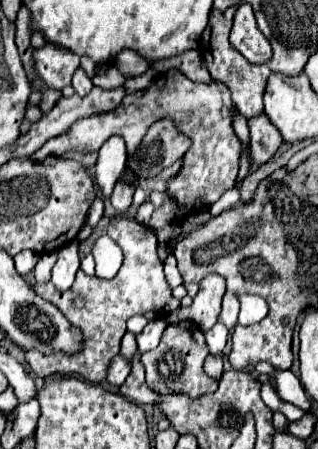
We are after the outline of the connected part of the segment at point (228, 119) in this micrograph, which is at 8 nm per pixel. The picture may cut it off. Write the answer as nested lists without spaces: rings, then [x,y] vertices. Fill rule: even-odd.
[[[178,70],[162,74],[158,82],[144,92],[126,96],[112,112],[94,114],[74,122],[66,134],[50,138],[42,146],[42,150],[38,150],[38,154],[30,156],[30,160],[40,162],[48,156],[62,156],[68,150],[96,152],[114,134],[126,140],[128,152],[134,152],[150,124],[160,118],[172,118],[176,128],[192,138],[192,146],[184,154],[182,172],[168,182],[168,196],[172,196],[182,208],[186,208],[186,214],[194,214],[204,206],[212,206],[222,196],[222,192],[236,184],[240,168],[242,144],[232,128],[232,98],[230,90],[222,82],[192,82]]]

